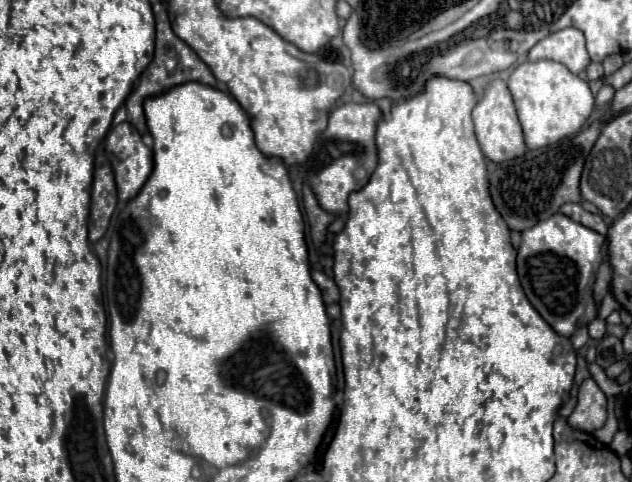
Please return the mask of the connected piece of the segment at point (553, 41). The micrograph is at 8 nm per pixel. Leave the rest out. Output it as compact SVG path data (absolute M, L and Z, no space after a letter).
M564 28L564 30L552 32L544 40L540 40L528 52L528 60L540 60L540 58L556 60L556 62L568 66L568 70L574 74L584 72L590 64L584 34L578 28Z

